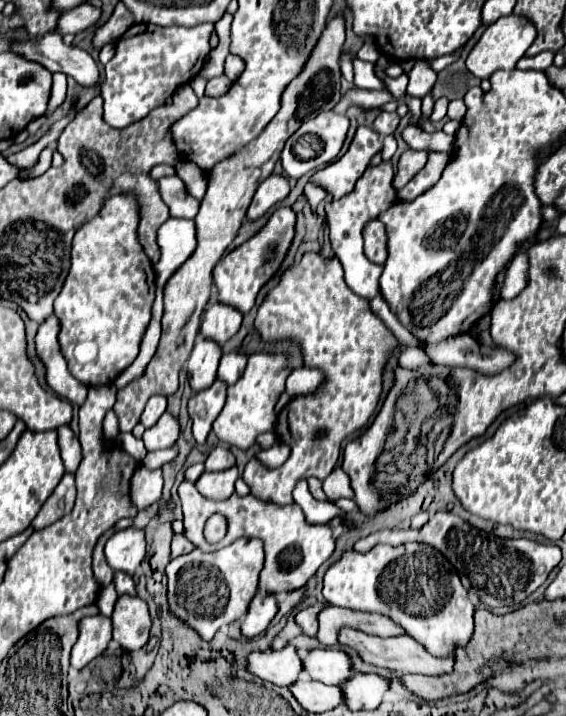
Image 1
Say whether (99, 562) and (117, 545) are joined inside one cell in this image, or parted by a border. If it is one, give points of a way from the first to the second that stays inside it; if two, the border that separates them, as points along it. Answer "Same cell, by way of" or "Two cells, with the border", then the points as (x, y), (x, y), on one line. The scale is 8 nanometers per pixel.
Two cells, with the border (115, 532), (113, 533), (113, 535), (111, 535), (111, 537), (109, 537), (109, 540), (105, 543), (105, 555), (107, 557), (107, 561), (115, 572)

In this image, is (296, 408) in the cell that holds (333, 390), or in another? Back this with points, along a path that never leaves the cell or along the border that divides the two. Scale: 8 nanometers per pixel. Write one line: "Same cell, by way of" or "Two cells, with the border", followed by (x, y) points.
Same cell, by way of (314, 402)

